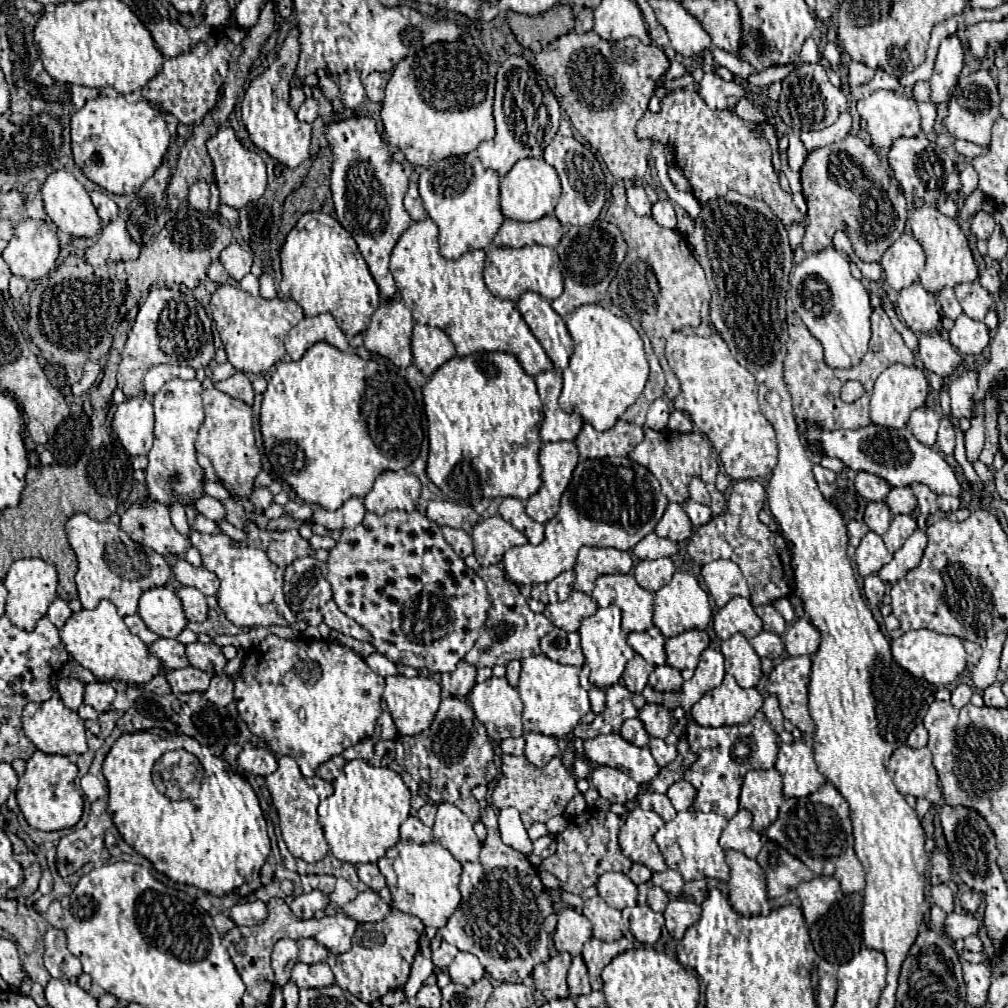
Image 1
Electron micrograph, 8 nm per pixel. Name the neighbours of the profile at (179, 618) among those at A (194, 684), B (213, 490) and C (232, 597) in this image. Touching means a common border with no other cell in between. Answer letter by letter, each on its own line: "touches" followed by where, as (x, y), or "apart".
A: apart
B: apart
C: apart

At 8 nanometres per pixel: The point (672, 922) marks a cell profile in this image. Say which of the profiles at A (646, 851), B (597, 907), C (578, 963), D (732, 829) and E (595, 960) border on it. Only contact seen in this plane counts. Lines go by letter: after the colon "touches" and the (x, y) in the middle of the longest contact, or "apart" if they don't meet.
A: apart
B: apart
C: apart
D: apart
E: apart

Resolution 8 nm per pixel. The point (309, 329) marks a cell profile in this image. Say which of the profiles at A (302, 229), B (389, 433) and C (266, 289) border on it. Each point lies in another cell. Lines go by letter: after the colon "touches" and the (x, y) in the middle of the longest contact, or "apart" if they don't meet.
A: touches (333, 318)
B: touches (318, 342)
C: apart

